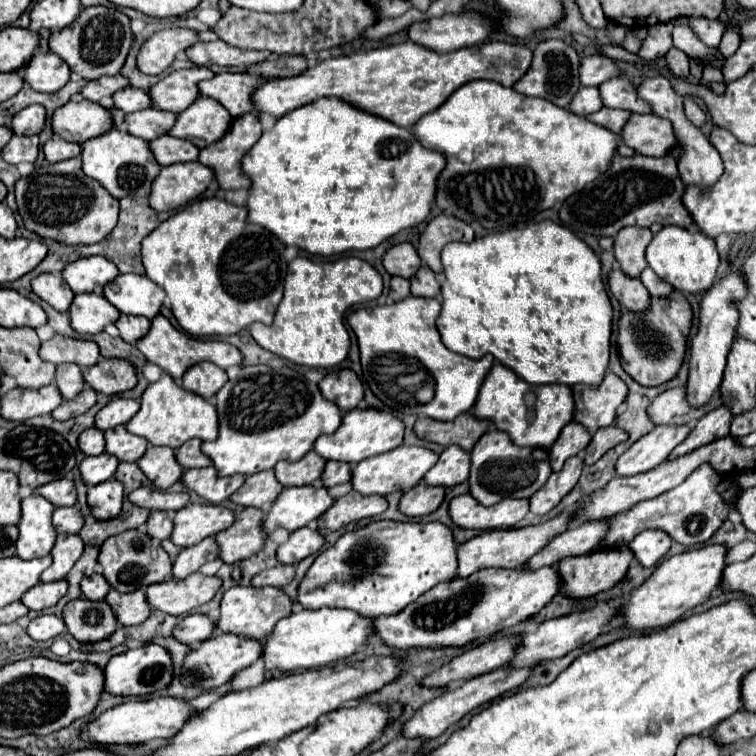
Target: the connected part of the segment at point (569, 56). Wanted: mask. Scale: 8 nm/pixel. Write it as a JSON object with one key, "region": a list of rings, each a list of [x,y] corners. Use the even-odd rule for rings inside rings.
{"region":[[[544,40],[534,48],[534,60],[532,60],[530,70],[512,88],[520,94],[538,96],[538,98],[544,98],[544,100],[560,106],[560,108],[568,108],[572,96],[580,88],[578,68],[580,68],[580,58],[572,46],[568,46],[562,40]]]}

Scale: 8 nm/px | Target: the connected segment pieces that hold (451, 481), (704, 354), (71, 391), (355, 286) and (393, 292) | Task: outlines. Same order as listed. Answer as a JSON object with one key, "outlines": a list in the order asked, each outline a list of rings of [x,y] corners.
{"outlines":[[[[448,446],[440,454],[434,468],[426,472],[422,480],[428,486],[456,486],[468,480],[468,472],[470,472],[470,454],[462,452],[462,448]]],[[[740,270],[728,274],[726,278],[718,280],[702,298],[700,304],[700,328],[696,338],[692,338],[690,348],[690,370],[686,380],[686,400],[690,406],[702,408],[712,400],[712,396],[718,392],[718,384],[722,382],[726,356],[730,352],[730,346],[736,336],[738,326],[738,310],[734,306],[736,300],[742,300],[740,296],[746,296],[746,284],[740,278]]],[[[60,364],[56,368],[56,386],[64,400],[72,400],[84,386],[82,372],[76,364]]],[[[298,256],[290,262],[284,280],[284,298],[278,304],[272,326],[252,324],[252,338],[272,354],[290,360],[298,366],[336,368],[350,348],[350,336],[344,326],[344,314],[354,304],[376,300],[382,294],[382,276],[366,262],[354,256],[344,256],[334,262],[312,262]]],[[[392,276],[392,280],[390,280],[390,300],[400,302],[408,296],[410,296],[410,282],[406,278]]]]}

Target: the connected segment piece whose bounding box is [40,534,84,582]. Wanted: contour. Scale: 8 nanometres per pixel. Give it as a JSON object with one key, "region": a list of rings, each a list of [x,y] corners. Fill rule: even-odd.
{"region":[[[58,534],[54,548],[50,552],[52,556],[52,566],[46,568],[40,576],[40,582],[56,582],[64,580],[74,562],[82,556],[84,542],[78,534]]]}

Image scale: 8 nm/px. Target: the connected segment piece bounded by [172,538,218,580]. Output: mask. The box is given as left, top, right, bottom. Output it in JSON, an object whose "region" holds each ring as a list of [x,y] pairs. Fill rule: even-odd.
{"region":[[[206,538],[206,540],[198,542],[198,544],[194,544],[194,546],[182,548],[178,558],[174,560],[172,576],[182,580],[188,574],[196,572],[202,564],[206,564],[210,560],[216,560],[216,558],[218,558],[218,548],[214,544],[214,538]]]}

